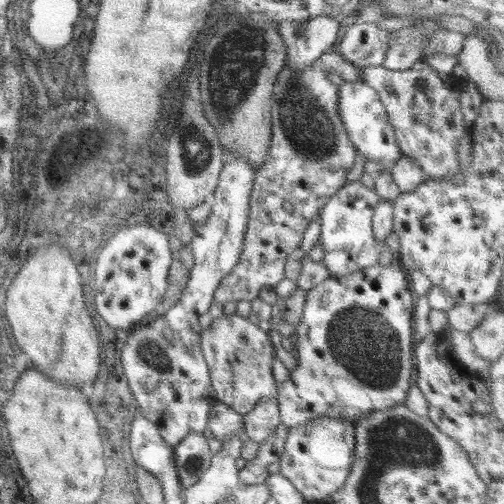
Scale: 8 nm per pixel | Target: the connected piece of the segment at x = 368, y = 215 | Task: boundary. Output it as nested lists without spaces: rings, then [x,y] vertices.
[[[359,180],[346,183],[321,208],[320,240],[325,252],[322,262],[328,267],[329,277],[340,278],[369,266],[397,263],[391,248],[385,241],[375,240],[373,235],[372,217],[380,201],[376,190],[366,187]]]

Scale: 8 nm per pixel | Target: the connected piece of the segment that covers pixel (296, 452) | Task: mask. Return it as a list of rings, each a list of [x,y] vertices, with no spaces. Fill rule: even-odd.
[[[319,416],[314,422],[288,430],[279,473],[287,478],[307,502],[322,500],[343,487],[355,455],[355,426],[332,416]]]

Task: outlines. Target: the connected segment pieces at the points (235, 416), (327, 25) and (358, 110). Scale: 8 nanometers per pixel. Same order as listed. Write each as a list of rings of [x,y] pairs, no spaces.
[[[219,401],[212,406],[208,420],[207,426],[211,429],[213,438],[222,442],[232,439],[240,429],[244,430],[243,415]]]
[[[325,14],[312,17],[306,30],[287,50],[289,67],[300,72],[308,65],[319,62],[326,51],[335,49],[339,39],[337,30],[343,23],[344,21],[336,20]]]
[[[358,80],[340,85],[338,96],[340,118],[357,152],[366,156],[368,160],[381,164],[383,168],[394,167],[395,162],[404,154],[396,142],[393,128],[388,122],[387,112],[378,93],[369,84]]]

